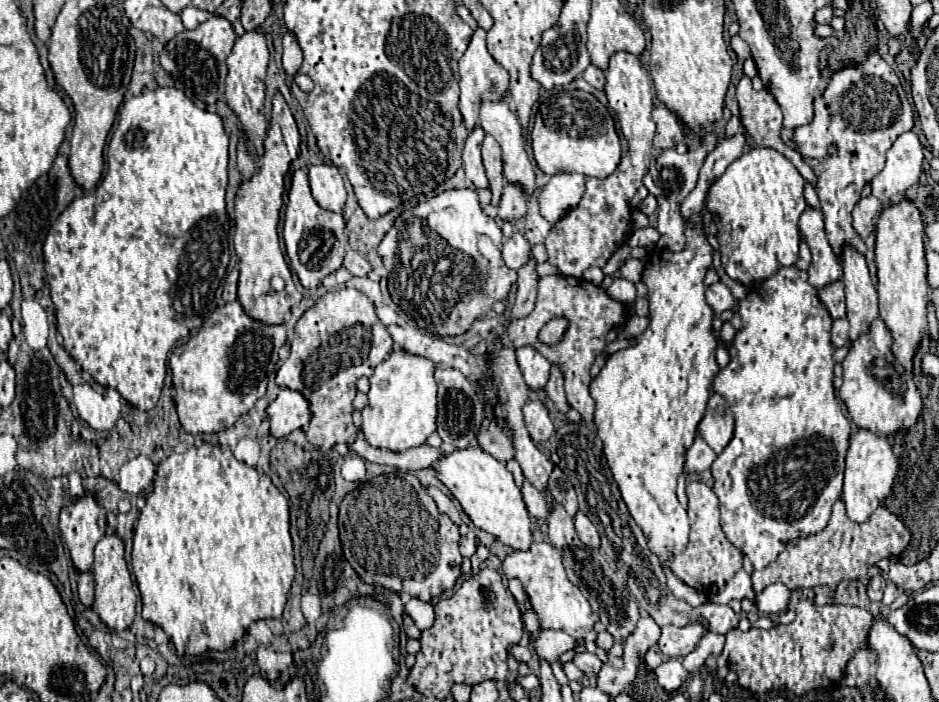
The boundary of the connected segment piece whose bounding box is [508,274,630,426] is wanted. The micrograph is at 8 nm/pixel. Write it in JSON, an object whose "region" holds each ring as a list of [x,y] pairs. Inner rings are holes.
{"region":[[[554,274],[554,276],[542,276],[538,280],[538,298],[536,298],[536,308],[532,314],[528,314],[522,320],[516,320],[508,326],[508,336],[514,348],[522,346],[532,346],[536,348],[548,362],[556,364],[566,380],[566,396],[572,408],[576,408],[584,422],[590,426],[594,422],[594,400],[588,392],[590,386],[590,366],[594,358],[604,350],[606,346],[606,336],[614,326],[622,326],[630,318],[626,304],[610,298],[606,290],[600,286],[584,280],[584,278],[572,278],[564,274]],[[554,316],[564,316],[570,320],[570,328],[564,336],[564,340],[556,346],[546,346],[540,344],[538,332],[540,328],[550,322]]]}

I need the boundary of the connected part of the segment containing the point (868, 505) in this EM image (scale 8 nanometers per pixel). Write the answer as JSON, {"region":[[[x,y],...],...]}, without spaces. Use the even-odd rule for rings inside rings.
{"region":[[[858,430],[850,438],[850,448],[846,452],[846,468],[844,468],[844,488],[842,488],[842,502],[846,504],[846,514],[852,522],[866,522],[872,512],[886,500],[892,492],[892,484],[898,472],[898,460],[892,452],[888,440],[868,432]]]}

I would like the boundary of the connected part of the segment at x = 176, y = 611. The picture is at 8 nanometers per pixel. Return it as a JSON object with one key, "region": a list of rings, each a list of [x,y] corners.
{"region":[[[210,444],[194,446],[186,454],[176,454],[166,458],[158,466],[158,478],[154,482],[152,494],[146,498],[146,506],[140,512],[138,526],[134,530],[134,548],[132,548],[132,572],[136,576],[140,594],[142,594],[142,618],[152,622],[154,626],[160,626],[168,636],[170,642],[176,648],[176,654],[182,658],[186,654],[196,656],[204,654],[208,650],[214,652],[226,652],[230,650],[242,636],[246,634],[248,626],[256,620],[266,620],[266,618],[282,618],[288,592],[294,580],[294,550],[292,550],[292,538],[290,532],[290,514],[288,514],[288,500],[280,494],[280,490],[272,484],[272,480],[264,474],[258,472],[256,468],[246,466],[244,462],[238,462],[230,450],[222,452],[220,448],[212,448]]]}

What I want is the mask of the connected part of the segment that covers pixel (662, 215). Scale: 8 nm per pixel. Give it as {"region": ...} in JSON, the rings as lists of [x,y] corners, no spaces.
{"region":[[[708,134],[702,142],[702,146],[694,152],[686,152],[686,154],[678,154],[676,150],[664,150],[654,162],[652,168],[648,170],[648,174],[644,176],[644,186],[648,188],[650,194],[656,196],[660,208],[658,208],[658,232],[662,234],[658,244],[668,248],[670,252],[682,252],[686,248],[686,236],[684,236],[684,220],[680,216],[680,202],[688,196],[688,192],[692,192],[692,188],[696,186],[698,180],[698,172],[704,164],[704,158],[708,156],[708,152],[716,146],[716,134]]]}

